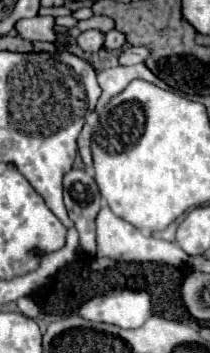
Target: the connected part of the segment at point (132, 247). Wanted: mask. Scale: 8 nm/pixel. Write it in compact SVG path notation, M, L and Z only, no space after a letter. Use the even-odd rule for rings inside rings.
M109 206L101 208L97 216L97 256L115 258L123 262L165 262L173 266L179 266L189 260L189 256L177 244L153 238L153 236L143 236L135 226L115 216Z

